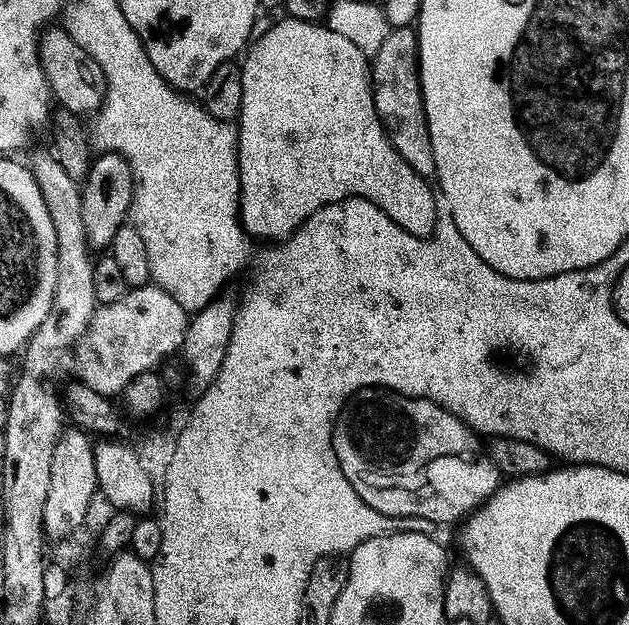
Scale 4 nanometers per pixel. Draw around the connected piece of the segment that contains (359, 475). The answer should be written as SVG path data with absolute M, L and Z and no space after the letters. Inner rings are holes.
M380 387L364 390L344 410L343 416L336 422L333 431L333 446L335 447L335 455L339 459L339 467L343 471L343 475L347 475L351 487L355 487L359 499L363 499L363 503L367 503L372 509L388 517L416 517L418 522L434 521L437 525L449 525L452 521L457 520L457 522L460 522L476 511L503 481L503 475L497 470L497 464L493 462L493 457L489 453L486 442L482 440L476 429L469 428L454 413L449 413L442 405L436 405L433 401L428 401L422 397L409 397L405 393L395 393Z

